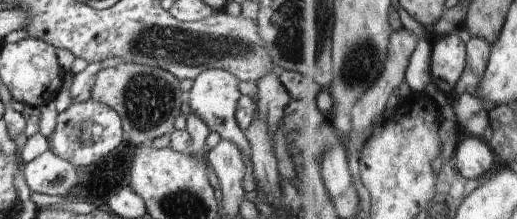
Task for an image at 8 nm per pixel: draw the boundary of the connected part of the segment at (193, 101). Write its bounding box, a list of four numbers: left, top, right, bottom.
[188,69,249,150]

